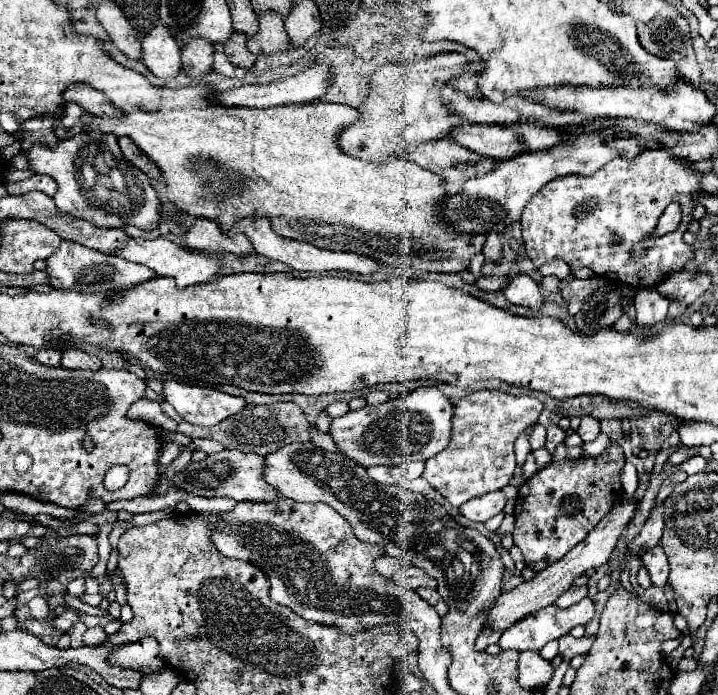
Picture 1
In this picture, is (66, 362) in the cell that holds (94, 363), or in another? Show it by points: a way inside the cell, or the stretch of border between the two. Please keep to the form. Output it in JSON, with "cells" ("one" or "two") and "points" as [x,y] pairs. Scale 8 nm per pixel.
{"cells":"one","points":[[80,363]]}

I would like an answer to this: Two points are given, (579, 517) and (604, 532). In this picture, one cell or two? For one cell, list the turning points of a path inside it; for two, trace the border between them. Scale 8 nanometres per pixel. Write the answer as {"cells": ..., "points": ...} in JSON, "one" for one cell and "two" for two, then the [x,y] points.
{"cells":"two","points":[[565,555],[582,542],[600,523],[600,520],[603,520],[611,512],[614,504],[619,503],[623,497]]}

